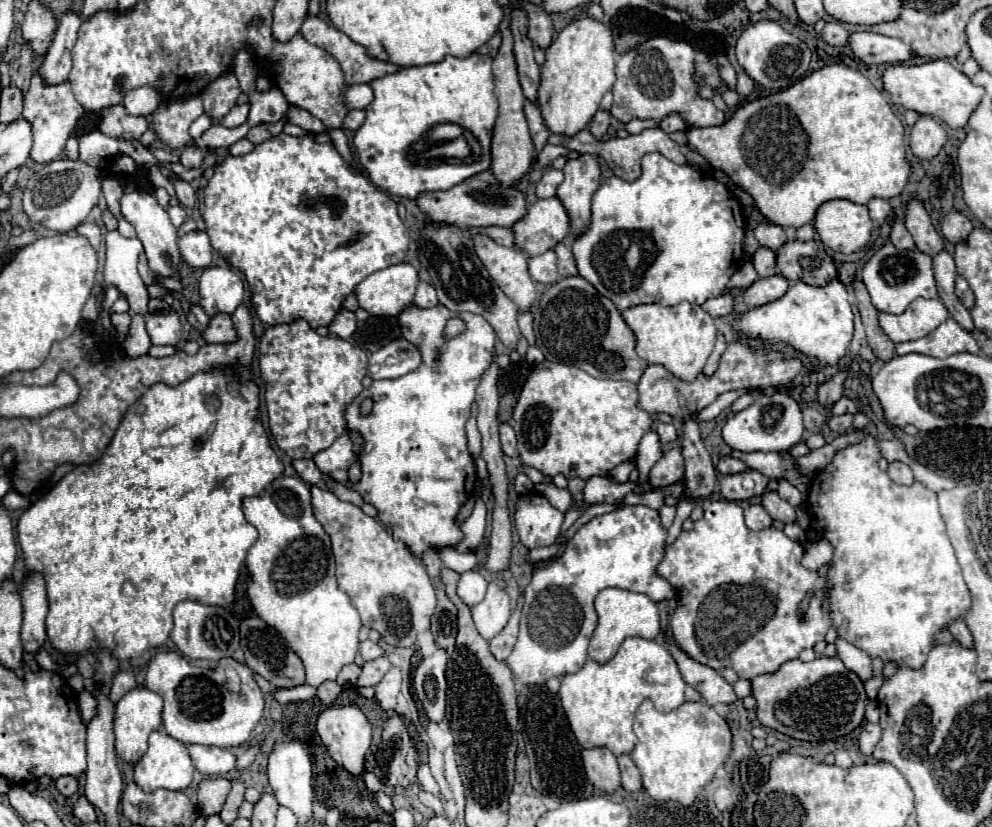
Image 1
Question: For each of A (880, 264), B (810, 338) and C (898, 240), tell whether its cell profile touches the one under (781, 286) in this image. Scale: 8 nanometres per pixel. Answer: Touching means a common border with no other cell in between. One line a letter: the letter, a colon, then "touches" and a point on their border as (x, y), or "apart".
A: apart
B: touches (773, 300)
C: apart

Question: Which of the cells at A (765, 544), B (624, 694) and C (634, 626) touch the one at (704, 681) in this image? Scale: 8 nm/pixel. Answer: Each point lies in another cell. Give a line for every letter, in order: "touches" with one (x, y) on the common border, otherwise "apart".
A: touches (694, 659)
B: touches (678, 667)
C: apart

